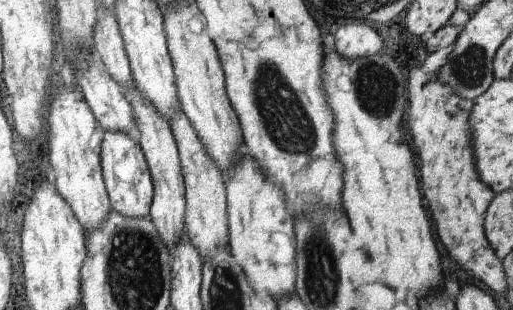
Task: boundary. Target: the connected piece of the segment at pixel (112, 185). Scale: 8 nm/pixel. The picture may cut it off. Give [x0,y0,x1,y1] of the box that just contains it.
[100,131,154,217]

